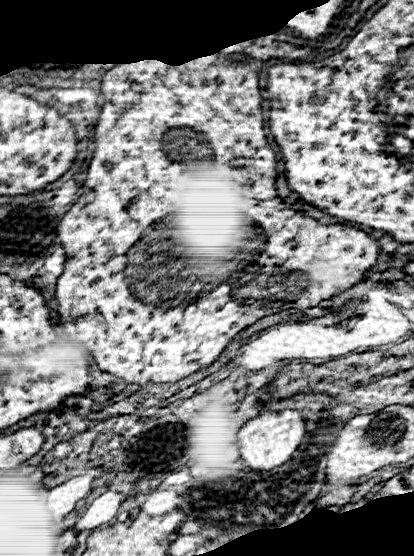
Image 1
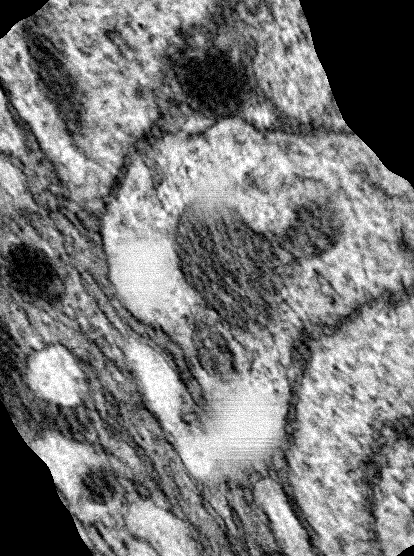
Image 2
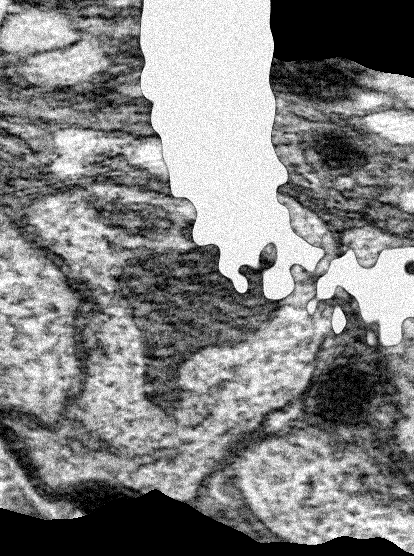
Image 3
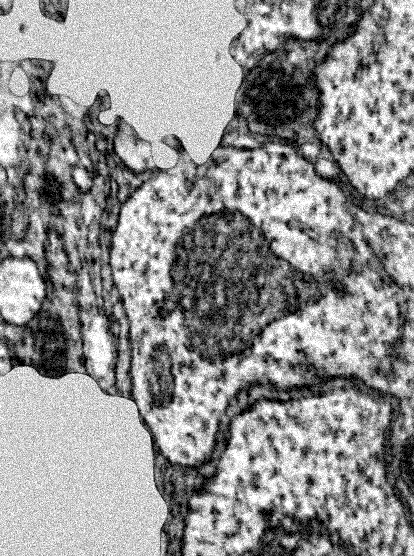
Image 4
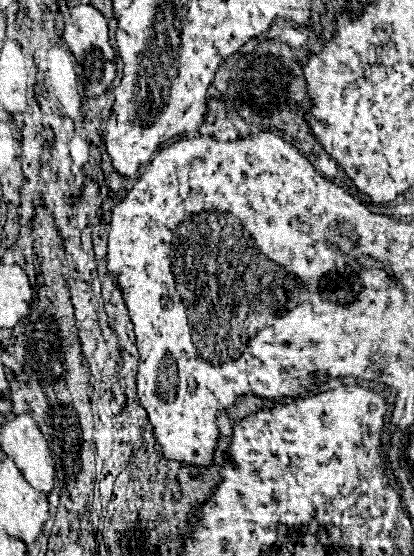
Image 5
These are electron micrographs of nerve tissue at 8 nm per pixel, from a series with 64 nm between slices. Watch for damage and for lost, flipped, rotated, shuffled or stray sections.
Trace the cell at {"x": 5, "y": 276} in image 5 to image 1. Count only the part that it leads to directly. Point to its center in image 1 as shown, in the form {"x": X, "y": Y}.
{"x": 266, "y": 441}

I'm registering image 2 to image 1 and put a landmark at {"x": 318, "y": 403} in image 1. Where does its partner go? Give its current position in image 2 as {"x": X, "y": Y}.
{"x": 107, "y": 414}

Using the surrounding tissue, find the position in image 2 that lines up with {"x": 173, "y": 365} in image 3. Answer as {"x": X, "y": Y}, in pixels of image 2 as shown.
{"x": 285, "y": 238}

